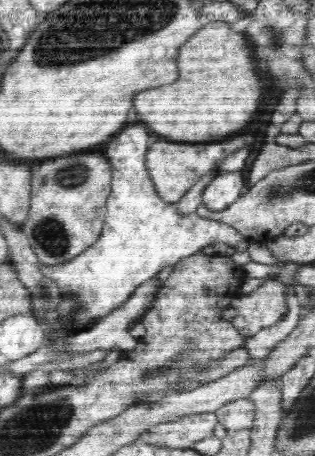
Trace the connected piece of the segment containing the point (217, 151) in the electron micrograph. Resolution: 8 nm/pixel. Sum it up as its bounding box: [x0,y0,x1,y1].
[148,134,248,203]

